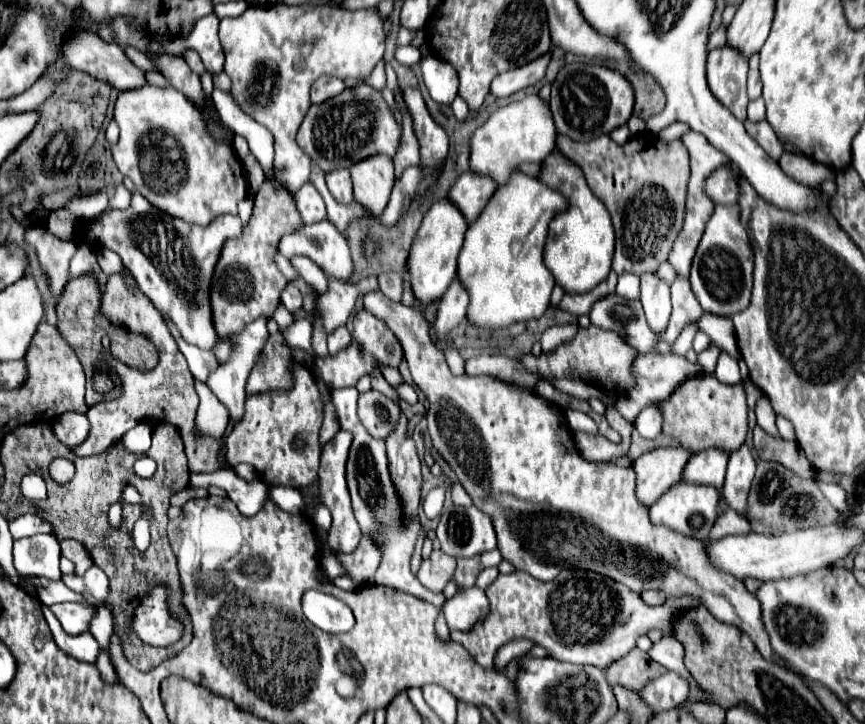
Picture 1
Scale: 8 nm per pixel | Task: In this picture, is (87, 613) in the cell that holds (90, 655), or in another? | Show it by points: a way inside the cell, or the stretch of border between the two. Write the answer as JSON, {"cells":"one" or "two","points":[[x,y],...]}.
{"cells":"two","points":[[51,608],[63,629],[69,635],[77,636],[90,632]]}

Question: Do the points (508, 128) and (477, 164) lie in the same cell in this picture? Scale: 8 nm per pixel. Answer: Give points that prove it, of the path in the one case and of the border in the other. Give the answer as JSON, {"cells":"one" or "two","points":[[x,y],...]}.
{"cells":"one","points":[[496,146]]}

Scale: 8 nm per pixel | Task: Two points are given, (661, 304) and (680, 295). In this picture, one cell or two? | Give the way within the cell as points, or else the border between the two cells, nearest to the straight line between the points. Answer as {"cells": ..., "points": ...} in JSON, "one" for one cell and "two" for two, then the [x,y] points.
{"cells":"two","points":[[663,338],[670,321],[670,316],[672,315],[670,286]]}

